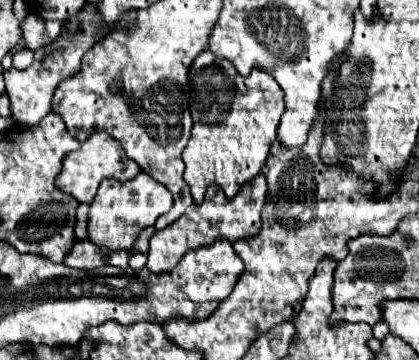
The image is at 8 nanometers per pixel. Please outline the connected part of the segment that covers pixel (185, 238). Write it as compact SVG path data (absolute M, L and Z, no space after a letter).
M262 174L244 184L244 188L234 198L226 198L224 192L220 192L220 186L212 184L206 190L204 202L198 208L190 208L190 211L185 212L176 222L166 226L164 230L156 230L156 234L150 238L150 252L146 262L148 270L170 272L184 258L186 250L212 244L216 238L226 238L230 242L254 238L262 228L260 212L264 202L266 202L266 180Z

